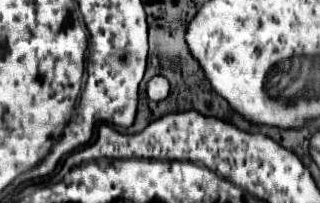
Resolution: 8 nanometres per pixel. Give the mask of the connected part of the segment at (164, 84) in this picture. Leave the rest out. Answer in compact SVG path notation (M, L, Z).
M164 76L150 78L150 82L148 82L148 98L150 100L156 100L156 102L164 100L168 96L168 90L170 90L168 88L168 80Z

